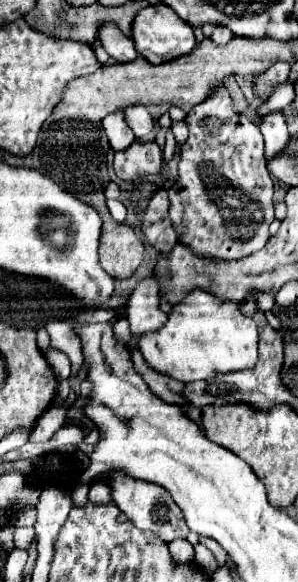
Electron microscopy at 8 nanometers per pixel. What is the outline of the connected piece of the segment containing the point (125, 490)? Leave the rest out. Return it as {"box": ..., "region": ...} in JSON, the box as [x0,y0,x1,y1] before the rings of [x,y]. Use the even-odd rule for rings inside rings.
{"box":[110,471,188,543],"region":[[[110,471],[110,487],[116,507],[142,531],[152,531],[156,537],[164,539],[164,543],[170,543],[174,539],[186,539],[188,537],[188,525],[184,521],[184,515],[180,507],[174,503],[174,499],[168,495],[168,491],[160,485],[132,479],[124,471]]]}

